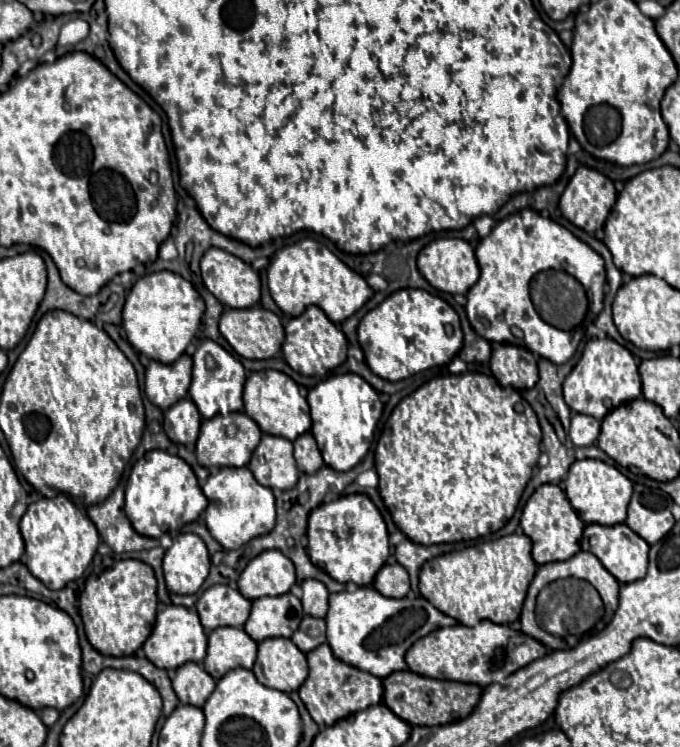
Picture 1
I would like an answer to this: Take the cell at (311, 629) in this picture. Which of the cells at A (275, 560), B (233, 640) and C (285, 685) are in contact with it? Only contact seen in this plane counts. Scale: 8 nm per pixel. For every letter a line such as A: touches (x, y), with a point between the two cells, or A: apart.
A: apart
B: apart
C: touches (297, 646)

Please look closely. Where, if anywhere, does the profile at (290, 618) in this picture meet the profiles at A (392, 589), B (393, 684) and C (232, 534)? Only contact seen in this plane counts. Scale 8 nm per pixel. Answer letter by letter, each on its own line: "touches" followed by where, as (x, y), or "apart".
A: apart
B: apart
C: apart

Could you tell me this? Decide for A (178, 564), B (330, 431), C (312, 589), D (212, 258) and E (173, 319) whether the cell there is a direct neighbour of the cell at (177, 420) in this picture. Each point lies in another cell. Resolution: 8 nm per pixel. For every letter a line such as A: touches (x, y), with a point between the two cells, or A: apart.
A: apart
B: apart
C: apart
D: apart
E: apart

